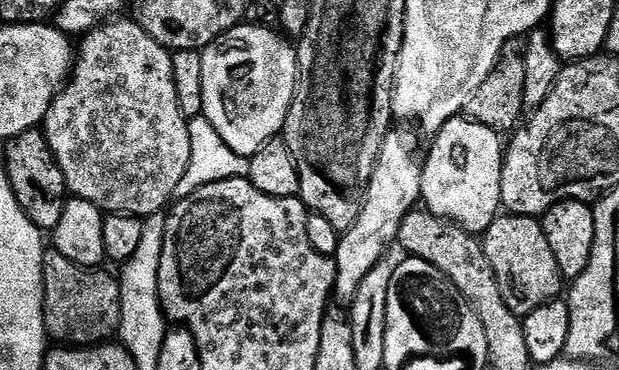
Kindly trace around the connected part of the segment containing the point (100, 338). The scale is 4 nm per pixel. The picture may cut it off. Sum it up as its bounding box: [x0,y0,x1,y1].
[45,250,123,346]

